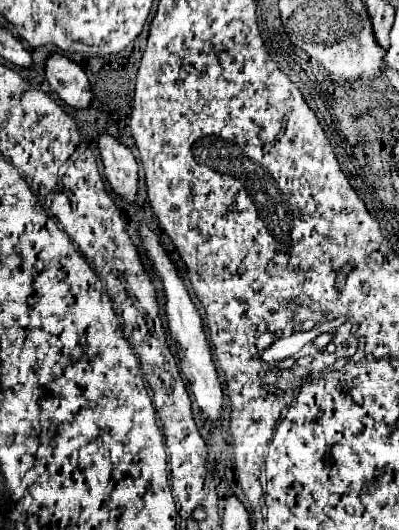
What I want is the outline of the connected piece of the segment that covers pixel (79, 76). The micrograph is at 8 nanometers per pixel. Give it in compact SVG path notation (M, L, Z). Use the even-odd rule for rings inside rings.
M51 53L45 61L45 77L51 89L71 107L85 109L91 103L91 87L83 69L69 57Z

